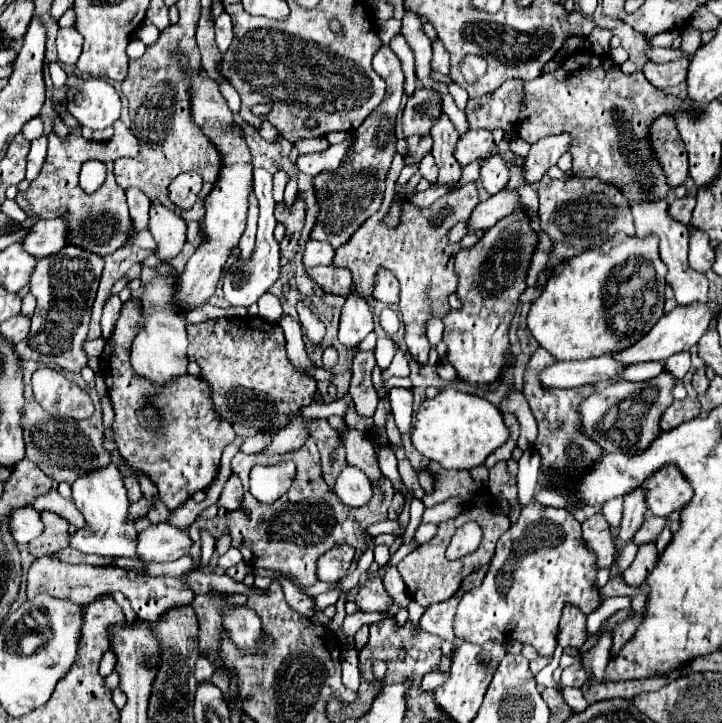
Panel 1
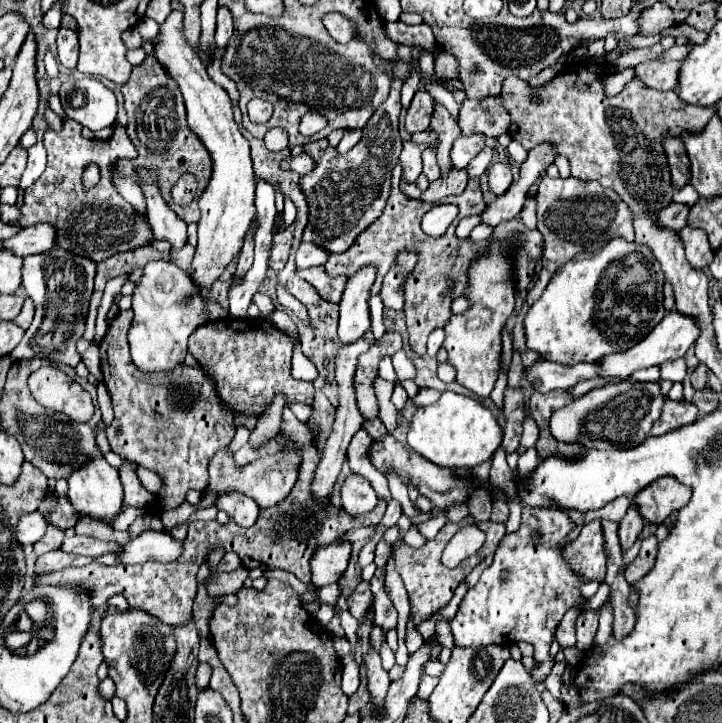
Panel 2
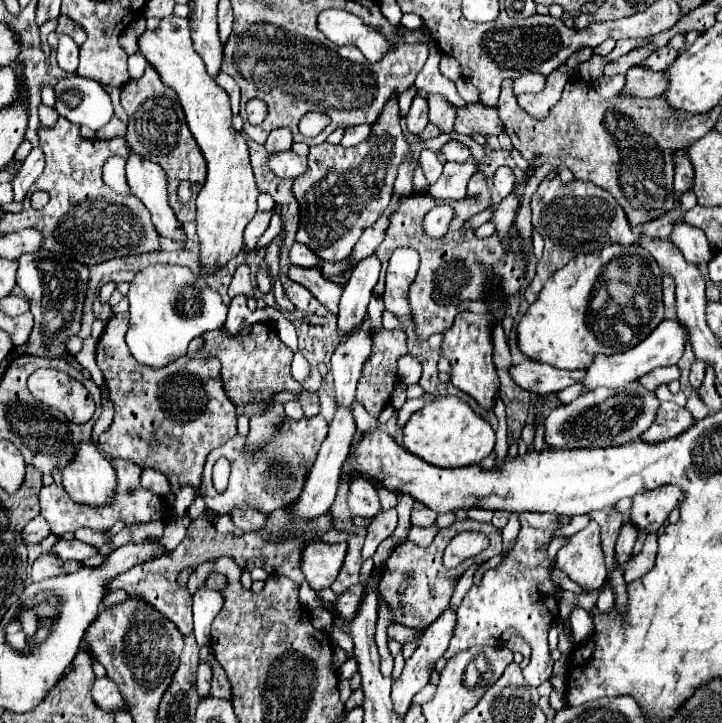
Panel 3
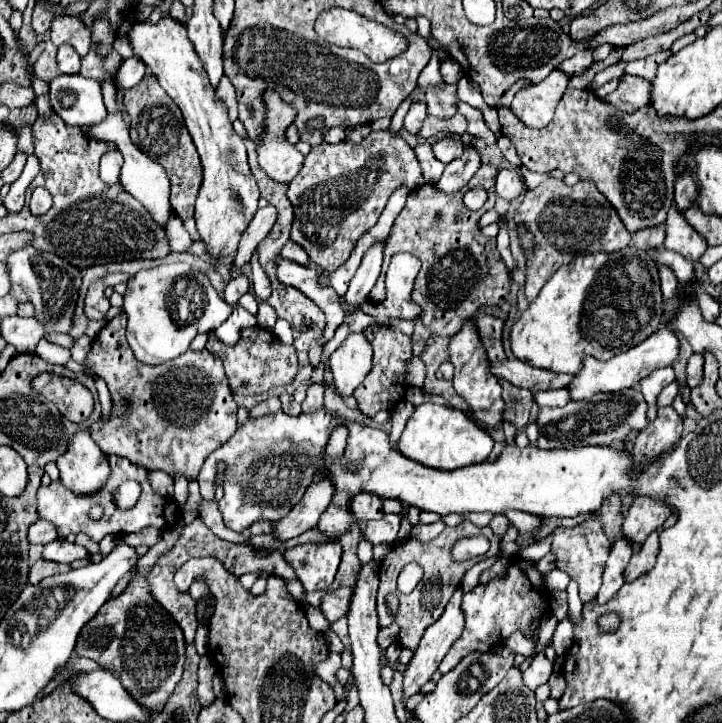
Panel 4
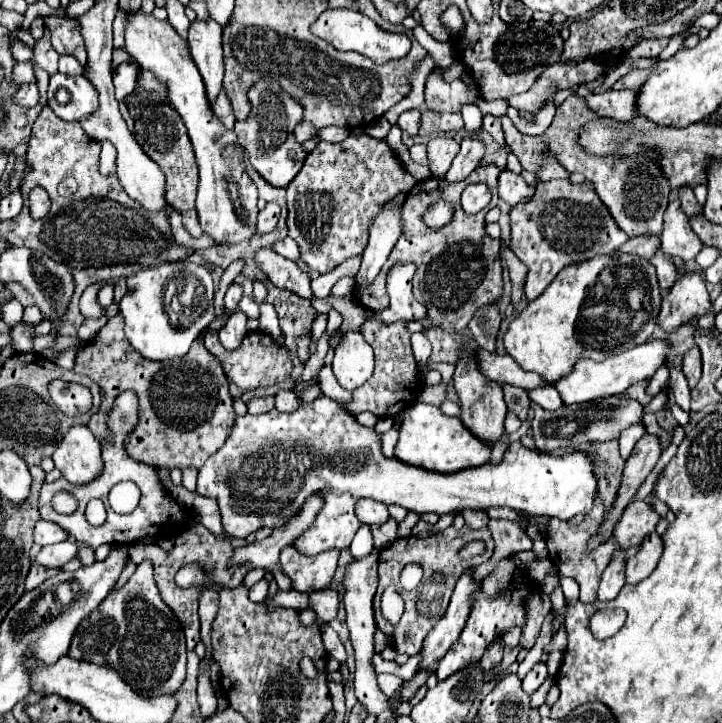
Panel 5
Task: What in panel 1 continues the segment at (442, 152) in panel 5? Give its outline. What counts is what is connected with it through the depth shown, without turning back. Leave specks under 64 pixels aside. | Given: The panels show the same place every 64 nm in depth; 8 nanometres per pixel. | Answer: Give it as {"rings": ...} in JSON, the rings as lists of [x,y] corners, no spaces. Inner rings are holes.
{"rings":[[[468,130],[460,136],[456,148],[454,148],[454,156],[460,162],[460,166],[470,164],[472,160],[476,160],[478,156],[492,152],[496,154],[496,144],[492,140],[492,134],[488,130]]]}

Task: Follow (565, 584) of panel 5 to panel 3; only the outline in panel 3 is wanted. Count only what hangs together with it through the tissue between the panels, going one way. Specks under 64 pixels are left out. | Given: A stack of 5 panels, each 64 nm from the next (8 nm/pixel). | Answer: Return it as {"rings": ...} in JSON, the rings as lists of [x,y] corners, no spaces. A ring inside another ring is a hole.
{"rings":[[[576,606],[569,615],[570,626],[572,626],[572,636],[574,636],[574,644],[582,644],[588,636],[588,632],[592,632],[592,618],[588,616],[588,612],[580,606]]]}

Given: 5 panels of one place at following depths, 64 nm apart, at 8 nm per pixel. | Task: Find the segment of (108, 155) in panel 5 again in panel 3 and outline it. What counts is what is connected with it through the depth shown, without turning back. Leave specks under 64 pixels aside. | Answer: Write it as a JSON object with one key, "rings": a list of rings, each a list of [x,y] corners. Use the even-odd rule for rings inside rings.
{"rings":[[[110,156],[102,168],[102,180],[120,194],[130,194],[128,184],[124,184],[124,158]]]}

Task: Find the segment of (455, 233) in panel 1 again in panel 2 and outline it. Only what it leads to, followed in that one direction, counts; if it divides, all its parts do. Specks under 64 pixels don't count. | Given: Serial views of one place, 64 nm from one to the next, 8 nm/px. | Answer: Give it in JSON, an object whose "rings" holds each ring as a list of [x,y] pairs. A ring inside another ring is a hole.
{"rings":[[[473,215],[462,219],[456,226],[456,236],[460,239],[468,237],[474,227],[481,223],[480,215]]]}

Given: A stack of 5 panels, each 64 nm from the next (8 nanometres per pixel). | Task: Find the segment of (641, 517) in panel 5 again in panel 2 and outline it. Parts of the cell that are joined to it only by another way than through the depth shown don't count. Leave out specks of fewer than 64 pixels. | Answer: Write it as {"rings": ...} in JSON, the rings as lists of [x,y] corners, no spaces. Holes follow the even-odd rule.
{"rings":[[[664,478],[638,492],[634,504],[646,522],[662,524],[672,512],[678,512],[684,504],[688,504],[690,496],[692,492],[688,486],[672,478]]]}

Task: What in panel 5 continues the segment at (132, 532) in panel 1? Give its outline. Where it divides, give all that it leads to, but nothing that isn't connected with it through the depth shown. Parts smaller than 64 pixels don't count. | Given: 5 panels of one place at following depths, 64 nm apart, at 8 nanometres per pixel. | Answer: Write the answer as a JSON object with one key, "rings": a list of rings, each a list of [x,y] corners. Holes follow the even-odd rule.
{"rings":[[[74,424],[64,434],[52,458],[62,476],[72,484],[84,484],[88,480],[94,480],[102,468],[100,442],[86,426],[80,424]],[[64,542],[64,544],[52,544],[48,548],[42,548],[36,558],[34,558],[34,564],[38,566],[44,566],[44,568],[60,568],[64,566],[68,560],[76,558],[76,544],[70,544],[70,542]]]}

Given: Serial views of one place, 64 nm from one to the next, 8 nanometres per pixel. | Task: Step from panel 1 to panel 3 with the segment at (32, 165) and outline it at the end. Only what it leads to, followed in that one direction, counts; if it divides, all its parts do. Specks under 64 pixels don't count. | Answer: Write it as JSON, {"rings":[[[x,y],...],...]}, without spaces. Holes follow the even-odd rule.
{"rings":[[[32,148],[32,152],[28,154],[20,174],[16,176],[16,180],[12,182],[12,188],[14,188],[14,202],[22,202],[28,188],[36,182],[36,178],[40,176],[44,168],[44,154],[40,152],[40,148]]]}

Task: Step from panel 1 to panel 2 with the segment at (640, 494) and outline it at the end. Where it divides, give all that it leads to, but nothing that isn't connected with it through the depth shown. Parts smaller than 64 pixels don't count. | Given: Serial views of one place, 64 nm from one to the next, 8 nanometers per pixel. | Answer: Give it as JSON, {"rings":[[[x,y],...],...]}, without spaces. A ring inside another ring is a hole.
{"rings":[[[630,506],[624,520],[620,522],[620,530],[618,530],[622,552],[626,552],[638,540],[640,532],[642,532],[642,526],[644,526],[644,520],[640,520],[640,516],[636,516],[636,508]]]}

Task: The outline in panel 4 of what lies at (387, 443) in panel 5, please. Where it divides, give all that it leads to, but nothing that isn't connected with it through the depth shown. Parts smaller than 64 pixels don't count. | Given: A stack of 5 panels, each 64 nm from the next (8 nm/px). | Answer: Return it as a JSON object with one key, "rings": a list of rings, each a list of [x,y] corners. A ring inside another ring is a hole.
{"rings":[[[404,402],[404,404],[400,404],[400,408],[396,408],[392,412],[392,430],[390,430],[390,436],[388,436],[388,442],[390,442],[392,448],[396,448],[396,444],[400,440],[400,434],[404,430],[404,424],[408,420],[408,414],[412,410],[414,410],[414,406],[410,402]]]}

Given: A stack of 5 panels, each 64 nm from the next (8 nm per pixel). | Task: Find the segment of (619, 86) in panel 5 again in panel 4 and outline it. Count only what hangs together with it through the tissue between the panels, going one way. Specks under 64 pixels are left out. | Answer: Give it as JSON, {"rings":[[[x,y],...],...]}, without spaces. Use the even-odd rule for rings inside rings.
{"rings":[[[666,50],[666,52],[658,52],[658,54],[652,54],[652,56],[646,56],[642,60],[634,60],[634,62],[628,62],[624,72],[626,76],[640,76],[640,78],[646,78],[646,80],[652,80],[652,76],[656,74],[656,68],[658,64],[662,64],[672,52]]]}

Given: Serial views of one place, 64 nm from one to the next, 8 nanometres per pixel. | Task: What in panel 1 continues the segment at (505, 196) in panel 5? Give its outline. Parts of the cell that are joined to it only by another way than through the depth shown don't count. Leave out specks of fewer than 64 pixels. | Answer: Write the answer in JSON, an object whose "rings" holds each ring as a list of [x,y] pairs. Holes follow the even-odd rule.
{"rings":[[[492,156],[490,160],[486,160],[480,168],[480,180],[484,184],[484,188],[490,194],[498,194],[500,190],[506,188],[508,180],[510,180],[510,172],[506,168],[506,164],[502,162],[500,156]]]}

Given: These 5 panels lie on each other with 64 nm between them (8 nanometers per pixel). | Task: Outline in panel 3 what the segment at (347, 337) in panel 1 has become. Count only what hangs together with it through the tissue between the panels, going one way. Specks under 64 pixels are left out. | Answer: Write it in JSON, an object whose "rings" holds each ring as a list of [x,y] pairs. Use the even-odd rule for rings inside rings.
{"rings":[[[376,254],[364,258],[352,272],[340,300],[340,314],[338,314],[340,334],[348,336],[358,324],[362,324],[368,302],[372,298],[372,288],[378,282],[378,274],[380,274],[380,260]]]}

